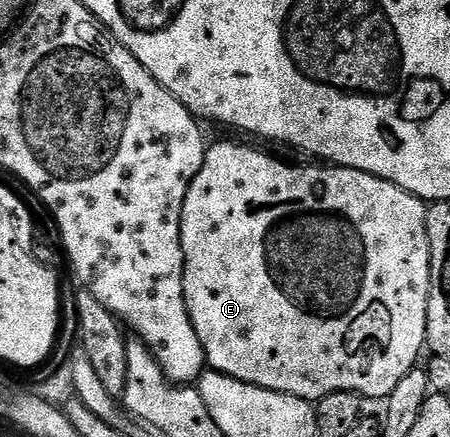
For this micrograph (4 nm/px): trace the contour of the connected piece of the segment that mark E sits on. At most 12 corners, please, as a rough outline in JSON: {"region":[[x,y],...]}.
{"region":[[217,143],[183,293],[212,370],[316,401],[426,350],[426,200]]}

